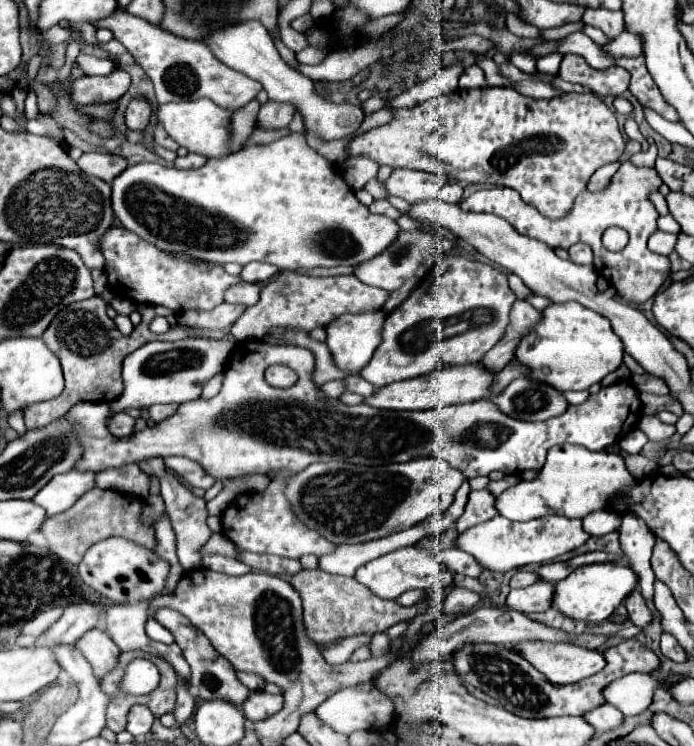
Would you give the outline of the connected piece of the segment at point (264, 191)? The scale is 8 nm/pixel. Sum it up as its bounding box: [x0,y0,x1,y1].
[112,133,400,271]

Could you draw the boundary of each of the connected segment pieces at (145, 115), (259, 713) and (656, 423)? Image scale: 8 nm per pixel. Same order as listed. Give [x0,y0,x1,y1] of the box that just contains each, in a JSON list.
[[126,97,152,131],[242,691,284,721],[639,415,676,442]]

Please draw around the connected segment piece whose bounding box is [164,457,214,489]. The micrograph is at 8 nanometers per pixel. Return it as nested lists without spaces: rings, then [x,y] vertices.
[[[166,457],[164,463],[174,469],[176,475],[180,475],[190,487],[202,487],[210,489],[214,485],[214,477],[210,473],[204,473],[202,465],[196,461],[190,461],[186,457]]]

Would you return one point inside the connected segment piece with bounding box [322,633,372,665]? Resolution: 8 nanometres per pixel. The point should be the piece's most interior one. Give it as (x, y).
(340, 652)

